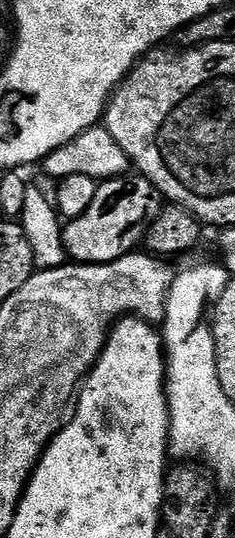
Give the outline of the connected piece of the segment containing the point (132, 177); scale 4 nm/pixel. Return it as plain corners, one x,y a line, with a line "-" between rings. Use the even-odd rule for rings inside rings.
128,173
102,180
96,186
93,201
89,201
89,209
63,227
64,249
76,264
117,261
144,242
147,230
162,214
164,206
162,193
143,175

